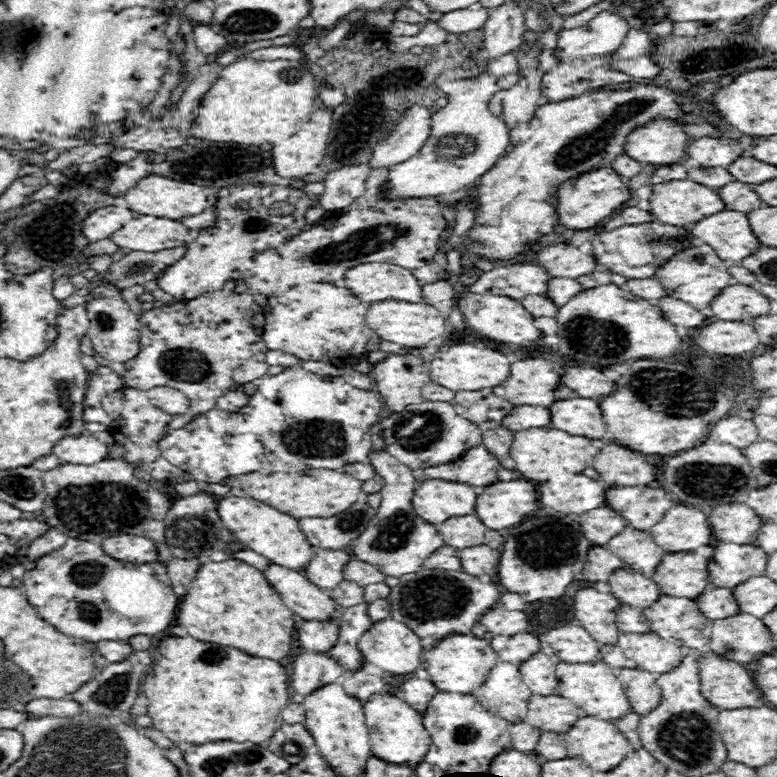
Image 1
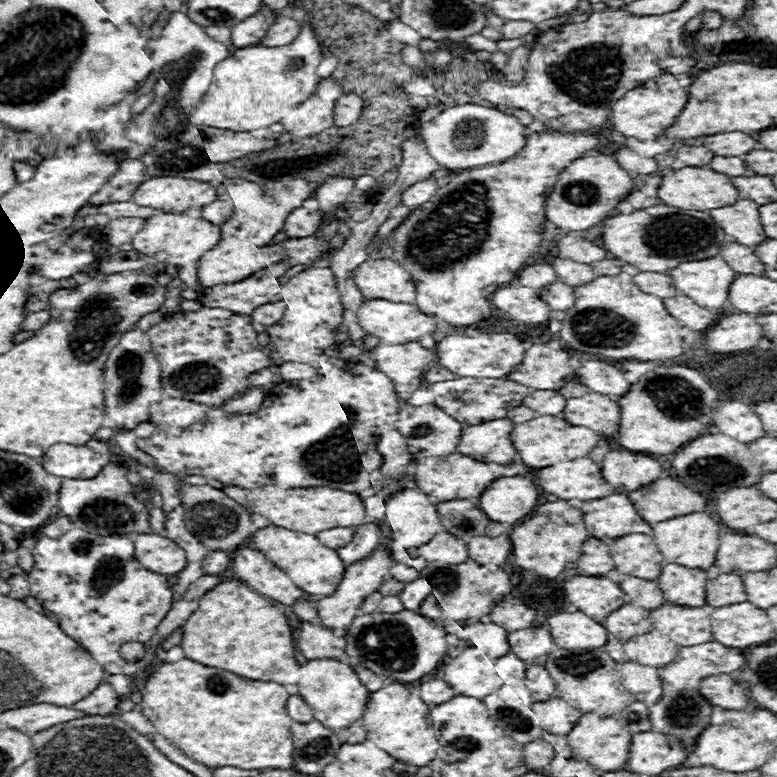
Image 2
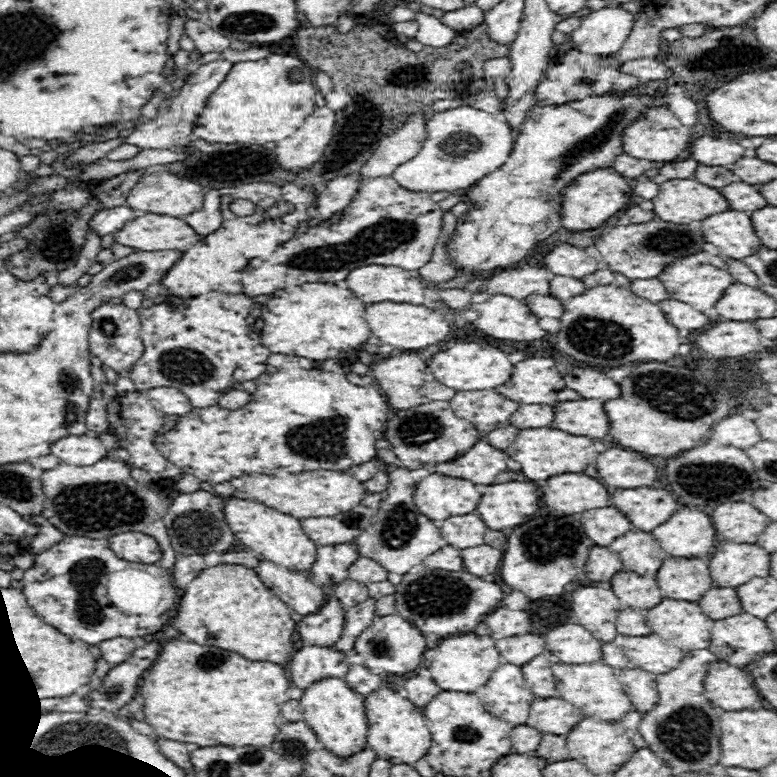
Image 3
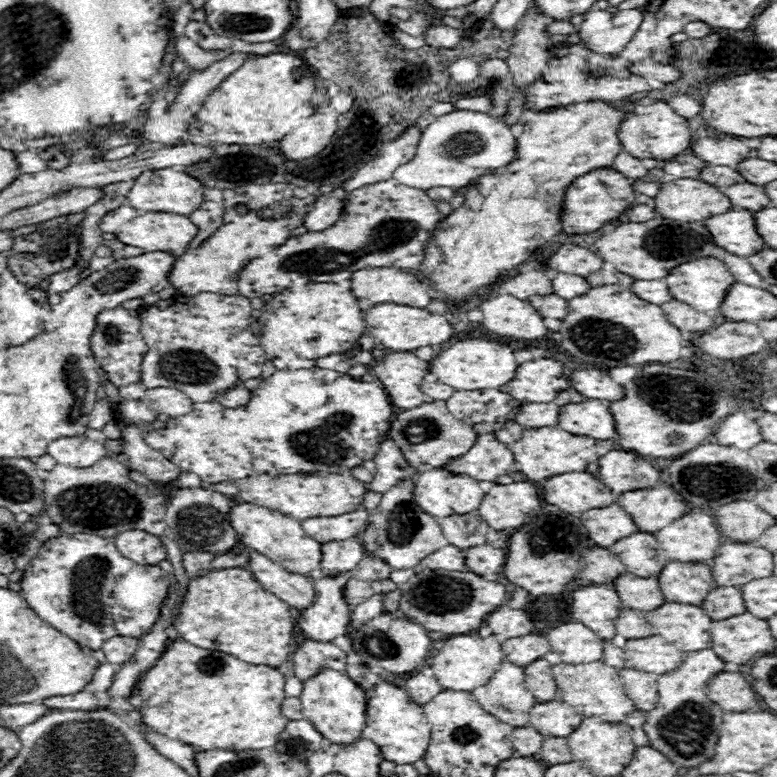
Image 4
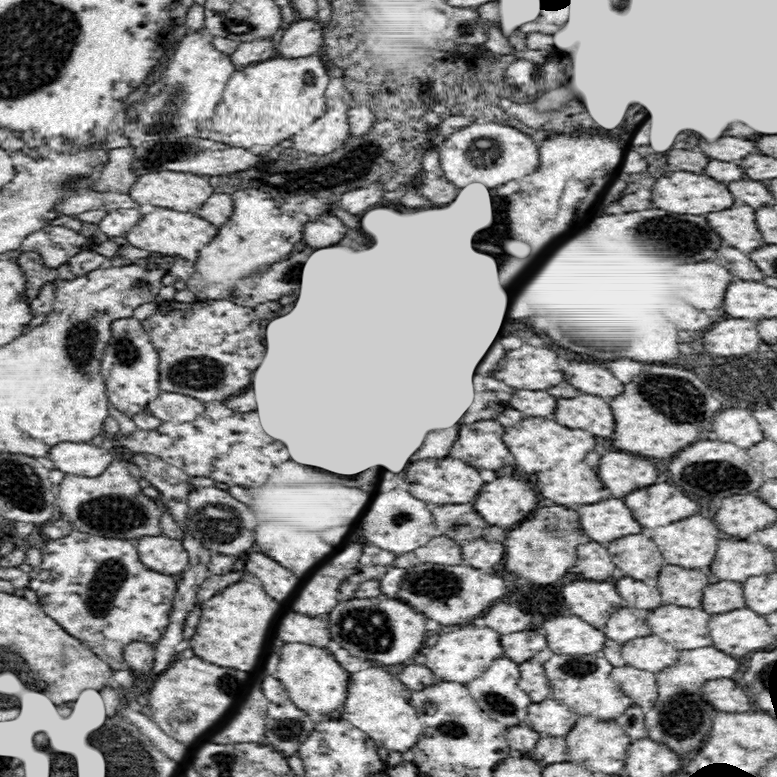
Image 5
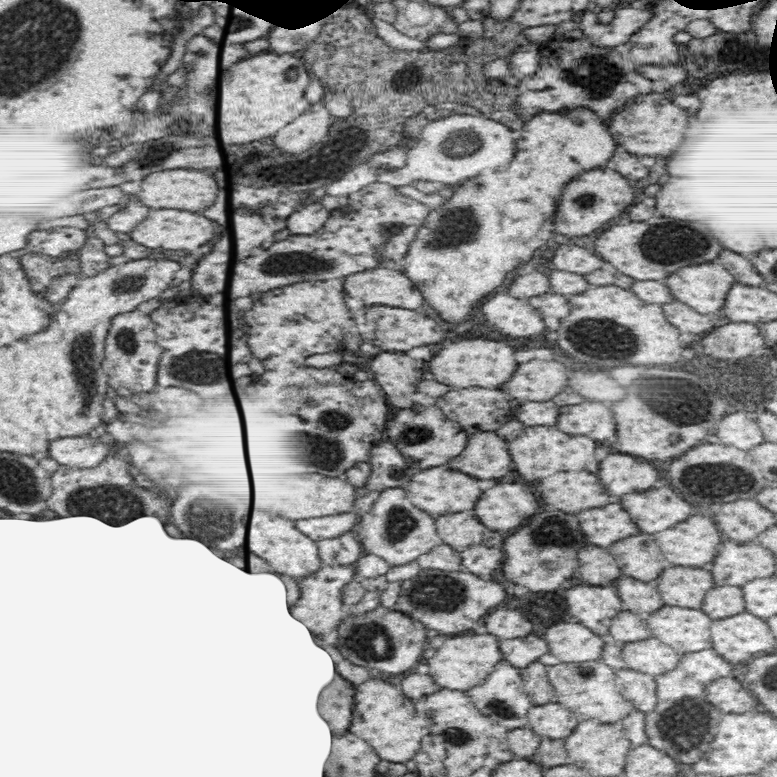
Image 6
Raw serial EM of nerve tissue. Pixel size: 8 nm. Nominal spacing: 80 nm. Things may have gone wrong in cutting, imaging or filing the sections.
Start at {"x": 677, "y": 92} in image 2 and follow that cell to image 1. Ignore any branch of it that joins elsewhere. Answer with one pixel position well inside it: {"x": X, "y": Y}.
{"x": 662, "y": 141}

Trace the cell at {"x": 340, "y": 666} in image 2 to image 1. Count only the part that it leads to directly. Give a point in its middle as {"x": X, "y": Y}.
{"x": 338, "y": 721}

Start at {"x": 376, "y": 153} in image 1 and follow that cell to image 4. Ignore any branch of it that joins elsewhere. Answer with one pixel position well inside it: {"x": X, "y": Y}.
{"x": 402, "y": 151}

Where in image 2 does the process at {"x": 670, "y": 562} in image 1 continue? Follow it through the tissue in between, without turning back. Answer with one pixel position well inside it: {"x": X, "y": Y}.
{"x": 685, "y": 588}

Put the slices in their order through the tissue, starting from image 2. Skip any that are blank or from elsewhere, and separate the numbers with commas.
2, 5, 6, 4, 3, 1

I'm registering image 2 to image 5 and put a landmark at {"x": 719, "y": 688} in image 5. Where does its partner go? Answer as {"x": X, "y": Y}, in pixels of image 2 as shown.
{"x": 718, "y": 683}

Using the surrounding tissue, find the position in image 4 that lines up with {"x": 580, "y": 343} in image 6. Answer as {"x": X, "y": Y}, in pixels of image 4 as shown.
{"x": 584, "y": 343}

